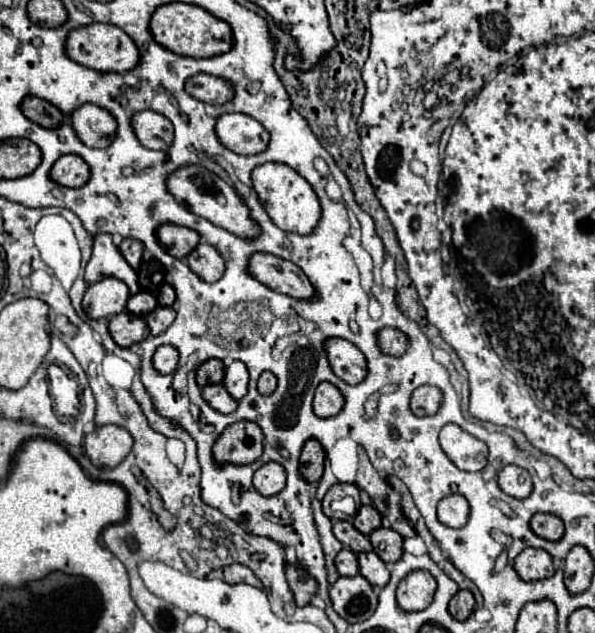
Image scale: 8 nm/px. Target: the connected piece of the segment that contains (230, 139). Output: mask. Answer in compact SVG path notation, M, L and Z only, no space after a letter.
M222 114L216 122L220 142L236 154L260 154L270 142L268 130L248 114Z

